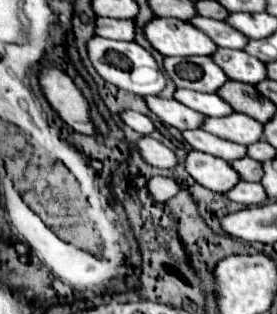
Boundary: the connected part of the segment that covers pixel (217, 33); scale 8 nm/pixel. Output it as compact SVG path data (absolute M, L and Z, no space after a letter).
M192 17L190 23L198 25L198 29L202 29L208 37L212 37L218 47L244 49L246 43L250 41L248 37L244 37L244 33L236 31L226 21L216 21L216 19L208 19L208 17Z

